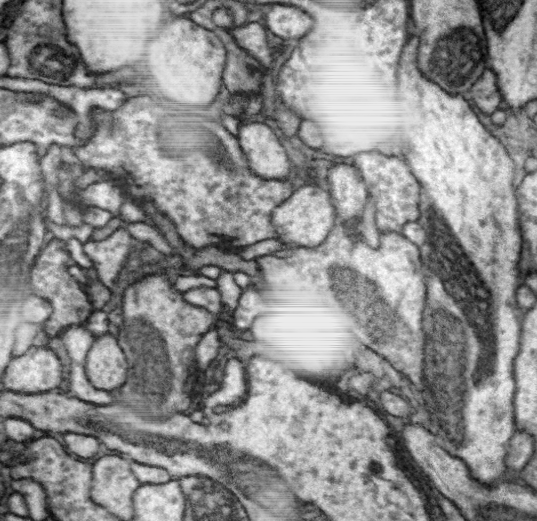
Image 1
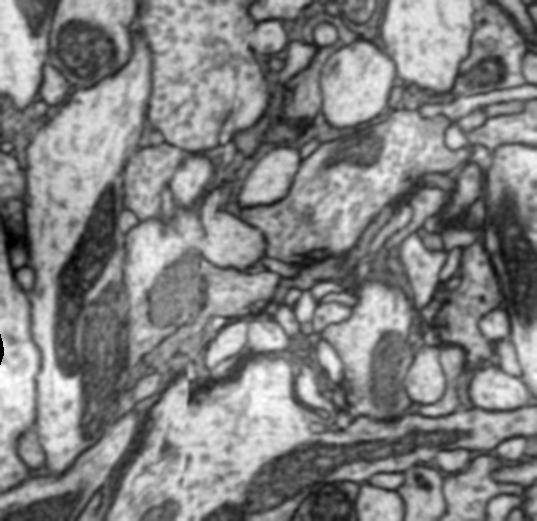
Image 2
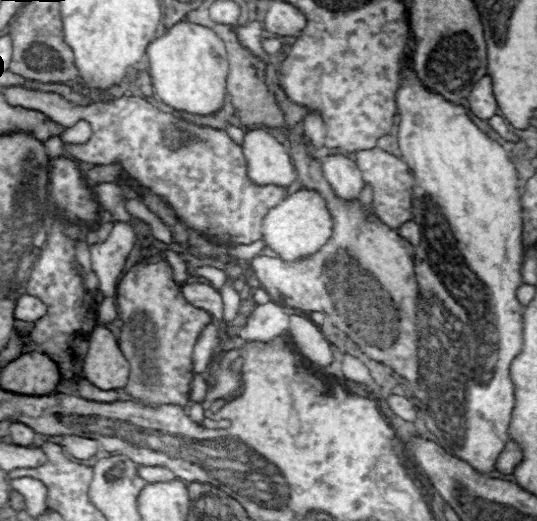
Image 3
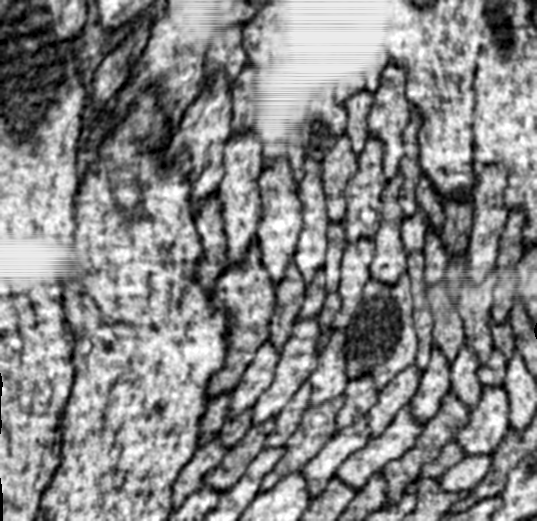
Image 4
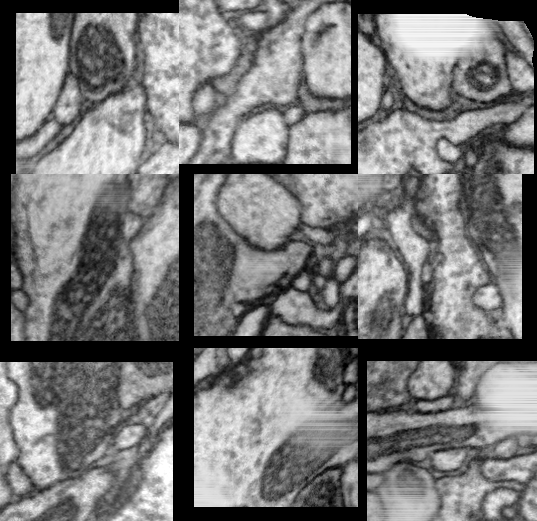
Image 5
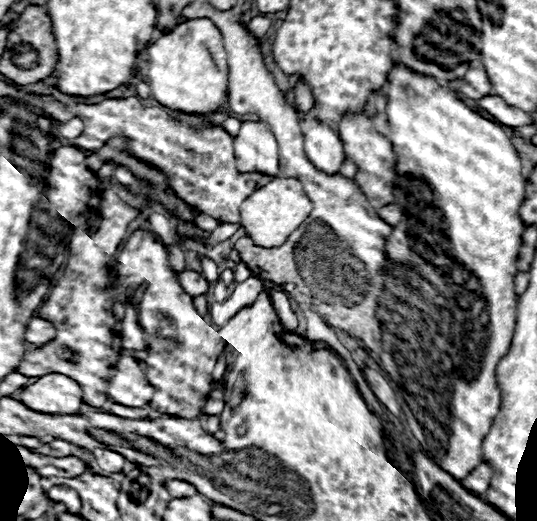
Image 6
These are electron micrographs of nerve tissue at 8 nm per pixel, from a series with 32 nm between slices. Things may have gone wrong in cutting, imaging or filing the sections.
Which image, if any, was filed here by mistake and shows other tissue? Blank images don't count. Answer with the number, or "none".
4

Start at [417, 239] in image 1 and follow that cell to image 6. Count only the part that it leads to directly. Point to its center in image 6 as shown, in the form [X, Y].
[391, 213]

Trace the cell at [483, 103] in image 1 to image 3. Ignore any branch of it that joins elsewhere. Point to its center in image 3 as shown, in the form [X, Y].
[481, 102]

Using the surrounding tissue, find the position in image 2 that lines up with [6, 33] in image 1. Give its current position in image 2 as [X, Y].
[527, 47]

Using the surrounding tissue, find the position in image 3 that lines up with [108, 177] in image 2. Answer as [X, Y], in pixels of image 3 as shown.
[432, 190]

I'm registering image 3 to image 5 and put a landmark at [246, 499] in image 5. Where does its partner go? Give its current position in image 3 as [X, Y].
[308, 502]

